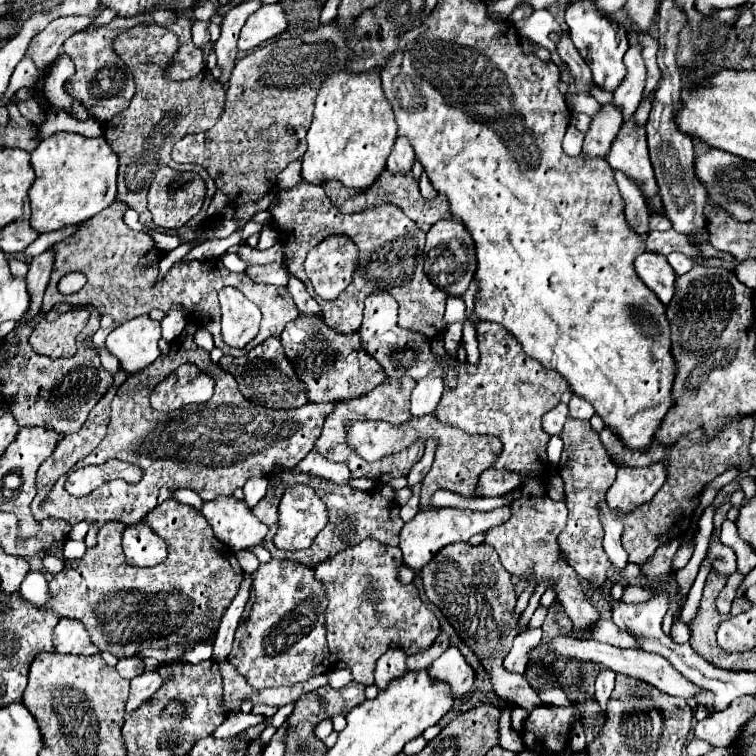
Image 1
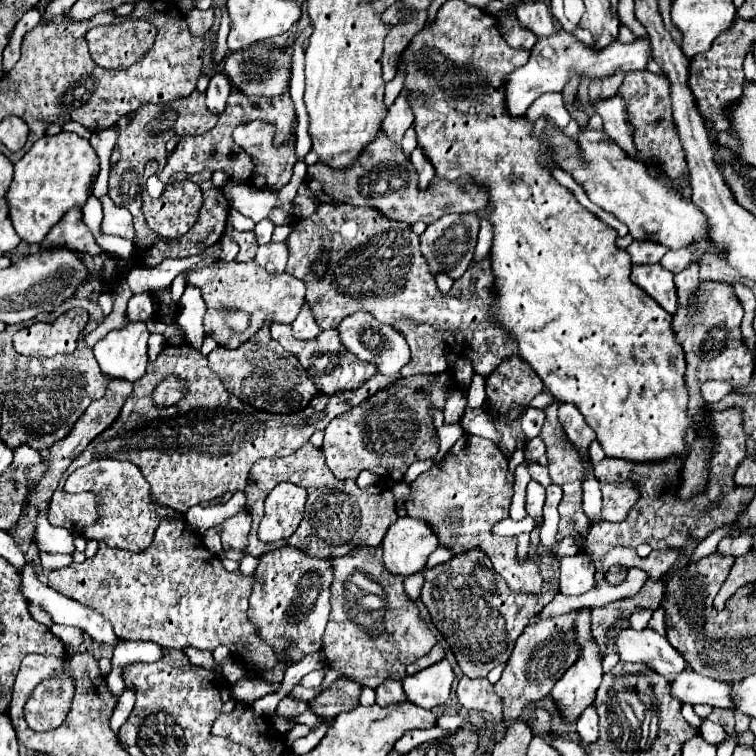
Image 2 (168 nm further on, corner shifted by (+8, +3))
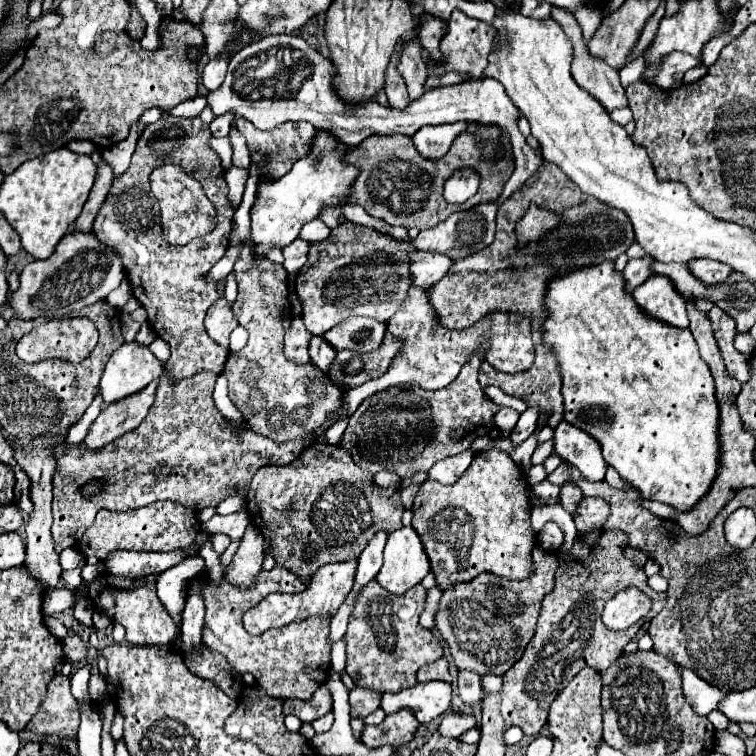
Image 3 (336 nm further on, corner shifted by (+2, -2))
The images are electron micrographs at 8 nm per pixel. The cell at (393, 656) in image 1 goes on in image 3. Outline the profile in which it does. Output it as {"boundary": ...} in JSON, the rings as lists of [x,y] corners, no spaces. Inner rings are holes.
{"boundary":[[[401,708],[399,712],[387,714],[385,720],[379,726],[371,726],[363,732],[363,742],[369,748],[379,748],[385,744],[391,746],[401,746],[407,744],[417,730],[419,722],[413,716],[413,712],[409,708]]]}

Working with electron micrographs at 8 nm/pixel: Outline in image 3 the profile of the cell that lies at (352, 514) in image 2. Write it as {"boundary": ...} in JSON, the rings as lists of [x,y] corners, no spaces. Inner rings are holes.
{"boundary":[[[325,442],[307,446],[299,458],[287,466],[259,468],[247,494],[247,514],[251,524],[265,538],[265,554],[273,554],[279,566],[287,568],[301,580],[307,580],[323,564],[357,560],[357,556],[365,550],[365,544],[369,544],[377,532],[393,532],[403,526],[403,504],[399,500],[399,492],[377,488],[377,484],[373,484],[373,476],[369,476],[369,472],[361,472],[345,448],[329,446]],[[287,506],[293,510],[291,516],[287,516]],[[307,550],[313,552],[313,558],[307,558]]]}

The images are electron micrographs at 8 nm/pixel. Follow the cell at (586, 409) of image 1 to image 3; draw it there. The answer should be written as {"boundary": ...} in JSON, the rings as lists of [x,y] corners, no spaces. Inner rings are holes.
{"boundary":[[[561,422],[555,430],[553,442],[555,454],[573,464],[585,480],[599,482],[605,478],[607,464],[601,456],[601,444],[593,436],[569,422]]]}

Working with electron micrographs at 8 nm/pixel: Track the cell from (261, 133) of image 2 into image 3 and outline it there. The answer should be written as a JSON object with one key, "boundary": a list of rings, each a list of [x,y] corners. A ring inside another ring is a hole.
{"boundary":[[[237,118],[235,126],[247,140],[251,160],[259,168],[259,180],[279,180],[281,176],[285,176],[285,172],[289,172],[289,168],[297,160],[309,156],[311,140],[317,132],[317,128],[313,128],[311,124],[305,124],[305,122],[301,122],[301,124],[281,124],[281,128],[273,128],[269,132],[263,132],[263,130],[255,128],[245,118]]]}

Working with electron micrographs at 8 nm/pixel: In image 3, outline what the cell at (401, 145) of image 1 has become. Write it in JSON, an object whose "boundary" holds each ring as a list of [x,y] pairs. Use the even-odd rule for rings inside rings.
{"boundary":[[[409,42],[403,48],[401,60],[399,60],[399,72],[405,78],[409,100],[417,100],[417,96],[423,96],[425,92],[425,80],[427,80],[427,60],[423,58],[423,50],[419,44]]]}

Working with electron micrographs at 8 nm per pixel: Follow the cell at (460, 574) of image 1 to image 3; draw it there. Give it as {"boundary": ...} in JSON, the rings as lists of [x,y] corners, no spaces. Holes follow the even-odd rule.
{"boundary":[[[539,546],[533,550],[533,560],[535,572],[531,580],[513,582],[493,574],[479,574],[469,582],[459,582],[443,590],[435,626],[447,642],[459,670],[471,670],[479,676],[503,676],[523,656],[527,642],[533,638],[537,608],[555,588],[555,572],[559,568],[555,552],[547,552]]]}

